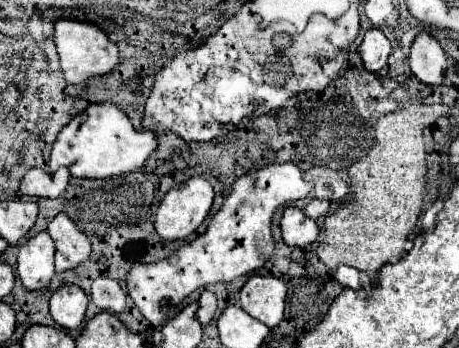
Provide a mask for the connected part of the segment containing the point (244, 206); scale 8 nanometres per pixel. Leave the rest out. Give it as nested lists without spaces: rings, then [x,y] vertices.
[[[270,164],[236,180],[232,194],[224,206],[212,216],[208,230],[194,242],[178,248],[168,260],[154,264],[134,264],[126,280],[128,294],[144,318],[154,326],[162,326],[178,312],[178,306],[198,288],[216,282],[230,282],[262,268],[274,254],[274,238],[270,232],[274,212],[310,194],[312,184],[302,178],[298,166]]]

